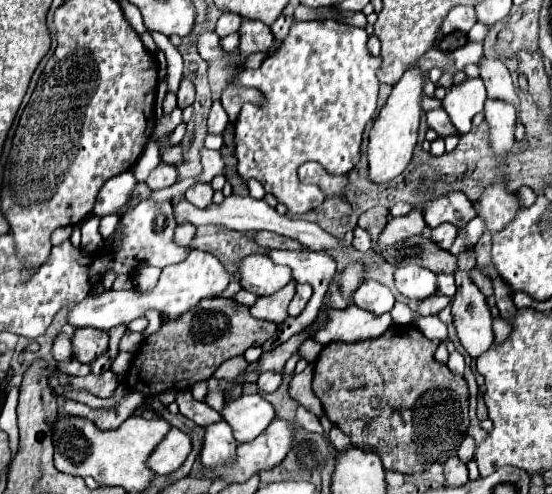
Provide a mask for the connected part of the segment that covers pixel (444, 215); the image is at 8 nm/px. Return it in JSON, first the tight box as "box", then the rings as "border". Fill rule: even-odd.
{"box":[423,192,477,230],"border":[[[451,192],[447,196],[441,196],[427,206],[423,206],[425,222],[429,228],[437,228],[443,222],[449,222],[463,230],[471,218],[477,216],[473,204],[465,198],[461,192]]]}

